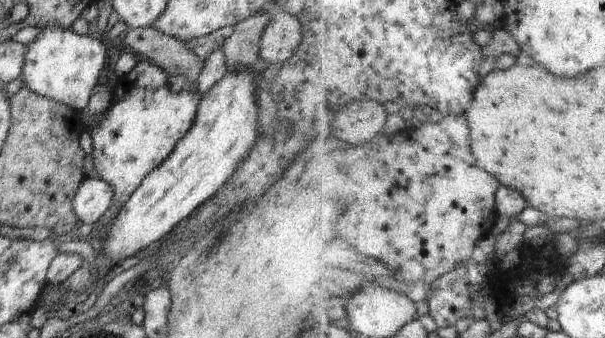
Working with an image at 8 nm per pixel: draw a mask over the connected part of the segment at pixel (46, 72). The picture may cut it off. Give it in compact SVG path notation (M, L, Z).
M43 28L36 39L27 45L27 54L19 77L23 81L23 87L35 94L66 104L76 111L86 110L90 96L101 82L101 70L105 68L105 60L109 54L104 40L90 35L79 36L71 29Z

